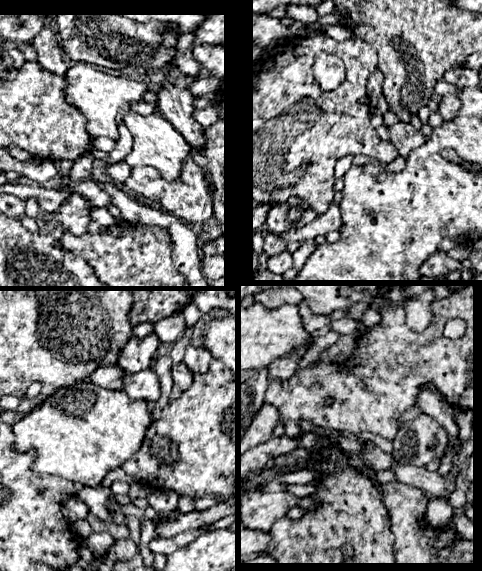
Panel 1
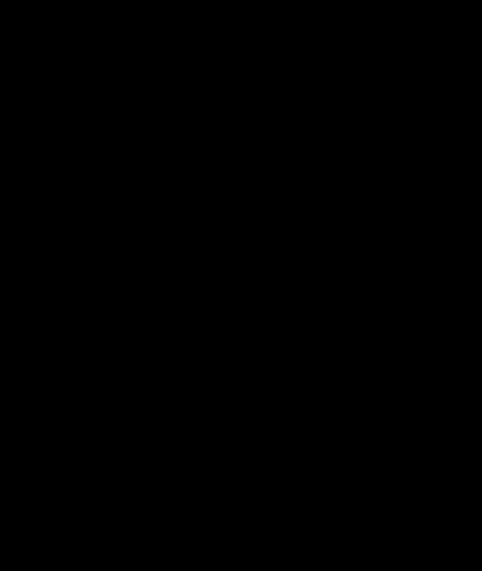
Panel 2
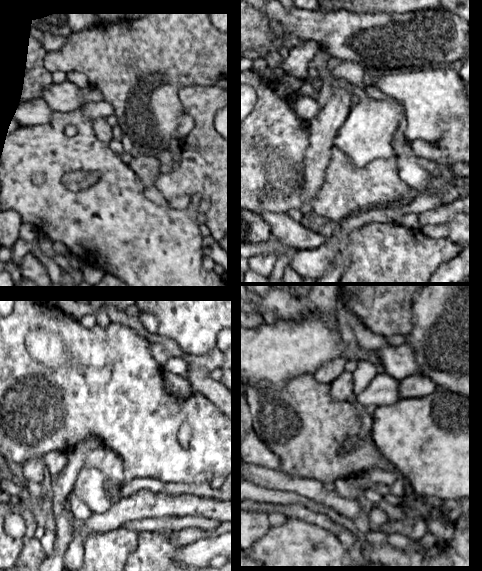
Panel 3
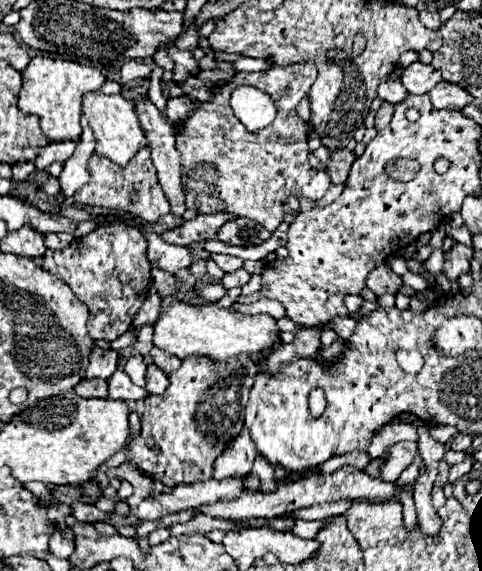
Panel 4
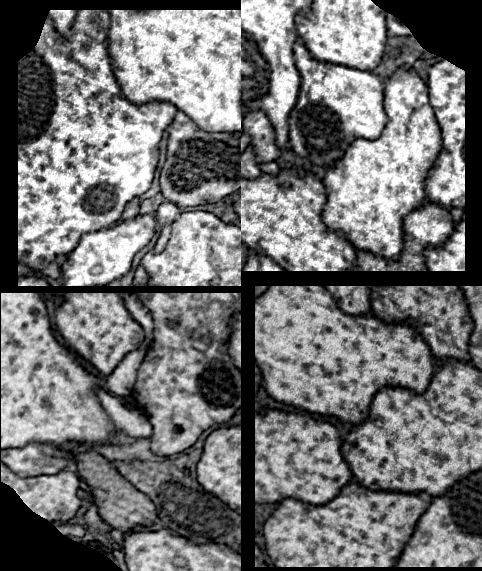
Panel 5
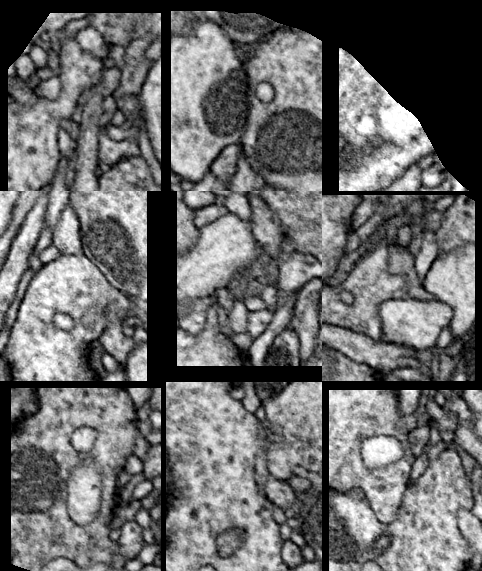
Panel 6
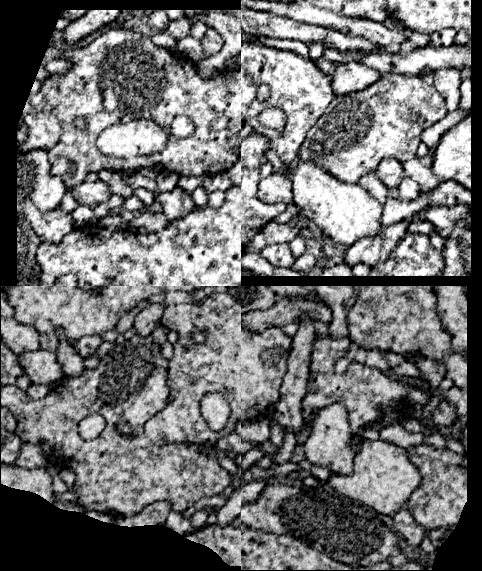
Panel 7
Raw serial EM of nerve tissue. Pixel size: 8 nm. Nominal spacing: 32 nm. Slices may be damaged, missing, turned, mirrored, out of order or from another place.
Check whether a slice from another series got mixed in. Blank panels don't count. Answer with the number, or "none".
5

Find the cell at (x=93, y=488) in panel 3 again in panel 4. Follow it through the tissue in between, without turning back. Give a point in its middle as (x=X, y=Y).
(x=401, y=455)

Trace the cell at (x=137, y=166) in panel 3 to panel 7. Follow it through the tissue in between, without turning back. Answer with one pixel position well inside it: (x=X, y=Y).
(x=144, y=324)

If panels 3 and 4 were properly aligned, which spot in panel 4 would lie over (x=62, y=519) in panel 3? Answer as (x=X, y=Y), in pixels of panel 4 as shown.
(x=426, y=481)

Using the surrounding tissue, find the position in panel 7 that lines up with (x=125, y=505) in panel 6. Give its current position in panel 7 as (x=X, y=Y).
(x=125, y=182)

